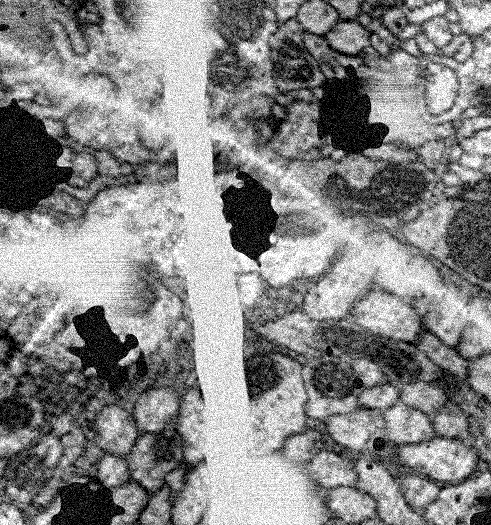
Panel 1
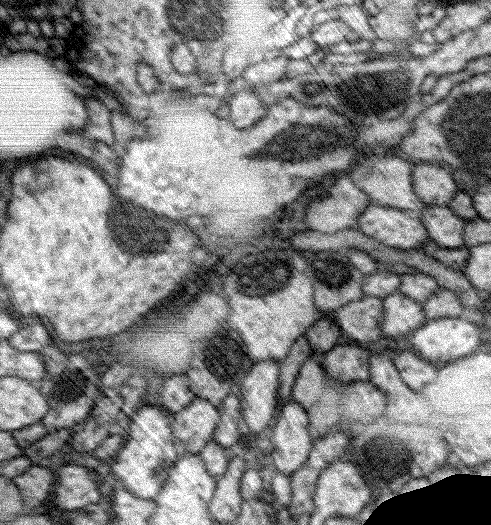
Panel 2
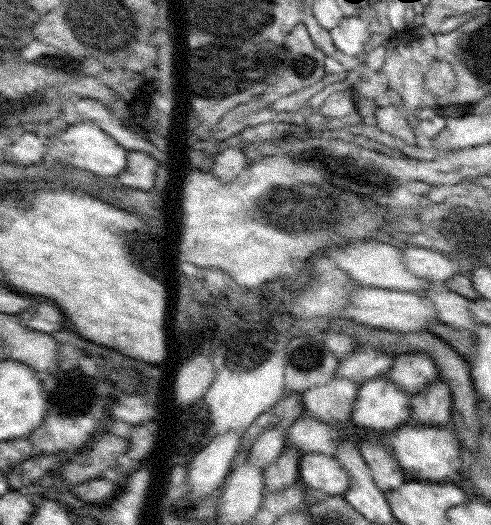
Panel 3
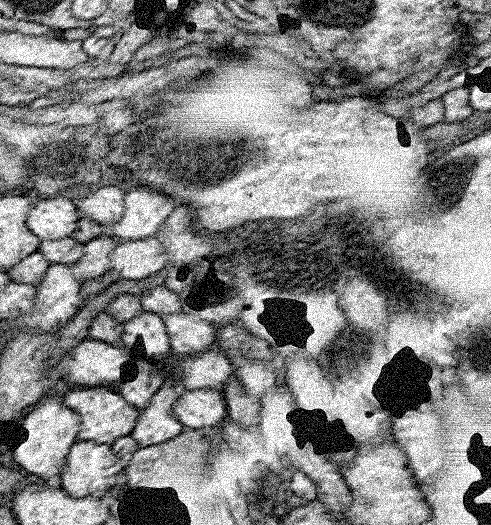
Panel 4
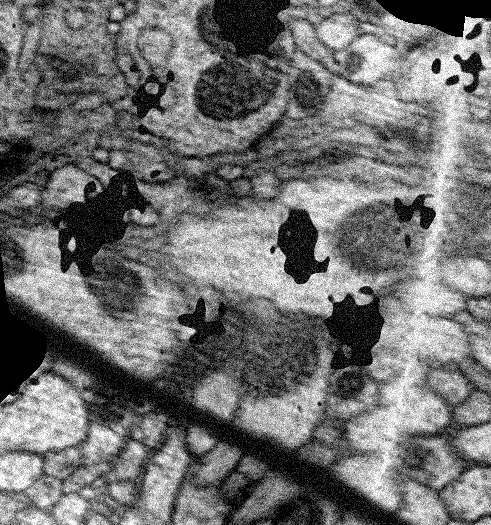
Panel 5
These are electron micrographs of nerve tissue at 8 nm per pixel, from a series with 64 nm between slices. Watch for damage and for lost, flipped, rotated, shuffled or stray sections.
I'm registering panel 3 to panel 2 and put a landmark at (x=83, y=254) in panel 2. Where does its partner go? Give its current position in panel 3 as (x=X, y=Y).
(x=95, y=268)

